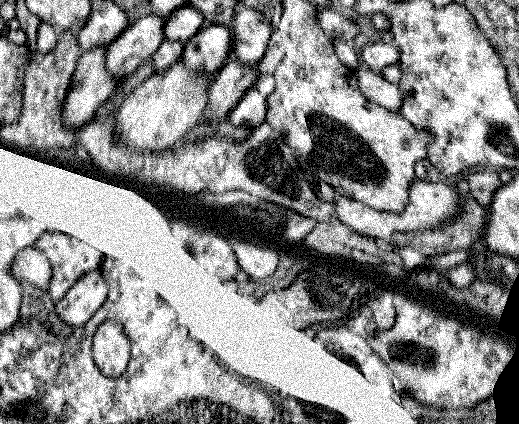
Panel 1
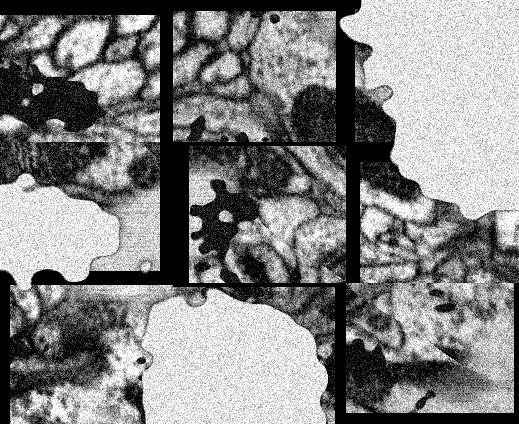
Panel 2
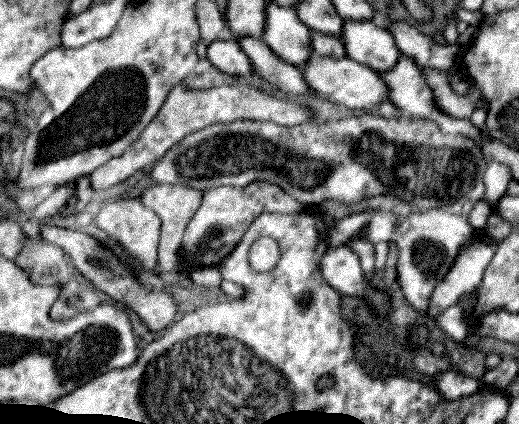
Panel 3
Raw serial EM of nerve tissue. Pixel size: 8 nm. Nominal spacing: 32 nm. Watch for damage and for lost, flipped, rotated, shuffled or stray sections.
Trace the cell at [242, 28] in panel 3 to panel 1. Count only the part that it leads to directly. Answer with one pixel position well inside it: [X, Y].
[250, 32]

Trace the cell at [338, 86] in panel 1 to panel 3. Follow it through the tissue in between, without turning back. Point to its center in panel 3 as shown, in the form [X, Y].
[90, 108]

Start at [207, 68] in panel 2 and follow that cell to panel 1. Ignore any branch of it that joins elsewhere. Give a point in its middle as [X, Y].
[253, 110]

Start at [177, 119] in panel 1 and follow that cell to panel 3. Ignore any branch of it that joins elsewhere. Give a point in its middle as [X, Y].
[342, 82]

